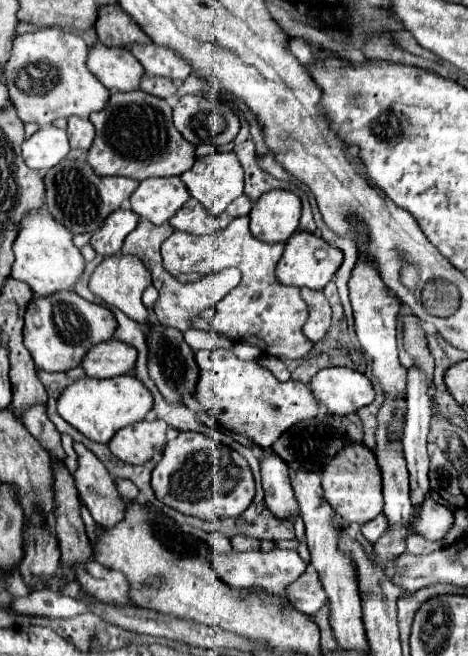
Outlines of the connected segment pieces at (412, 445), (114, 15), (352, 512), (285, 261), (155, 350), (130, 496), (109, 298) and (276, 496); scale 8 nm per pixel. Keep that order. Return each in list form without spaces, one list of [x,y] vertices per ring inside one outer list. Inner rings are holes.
[[[408,369],[408,419],[406,419],[406,433],[404,433],[404,457],[408,463],[408,473],[410,473],[410,495],[412,503],[418,505],[426,495],[428,495],[428,453],[426,453],[426,439],[430,431],[430,401],[426,393],[426,381],[424,375],[416,369]]]
[[[116,5],[100,9],[96,33],[98,39],[108,47],[128,49],[128,45],[134,43],[150,43],[150,37],[128,17],[128,13],[124,13]]]
[[[348,441],[324,469],[320,469],[322,475],[322,489],[324,489],[324,499],[332,505],[332,509],[346,521],[346,523],[366,523],[374,519],[382,511],[382,477],[380,477],[380,467],[376,463],[374,453],[364,447],[358,441]]]
[[[296,231],[288,241],[284,255],[276,267],[276,277],[282,285],[292,285],[292,287],[310,287],[314,291],[322,291],[326,283],[334,277],[342,263],[342,251],[326,243],[322,237],[306,231]]]
[[[158,321],[152,325],[142,325],[148,345],[148,373],[156,383],[158,391],[164,395],[164,401],[172,401],[172,405],[184,405],[186,399],[192,399],[196,393],[200,369],[194,359],[194,351],[186,345],[182,333],[168,325],[160,325]]]
[[[116,479],[116,487],[120,489],[120,495],[124,499],[128,499],[128,501],[140,501],[142,499],[138,487],[132,481],[128,481],[128,479]]]
[[[116,253],[116,255],[106,257],[106,259],[96,267],[96,271],[94,271],[92,277],[90,277],[88,287],[90,287],[90,291],[92,291],[94,295],[98,295],[104,303],[108,303],[108,305],[112,305],[112,307],[118,307],[118,309],[124,311],[130,319],[134,319],[134,321],[138,321],[138,323],[144,323],[144,321],[148,321],[148,311],[146,311],[146,307],[144,307],[144,303],[142,303],[140,297],[142,297],[144,289],[146,289],[150,283],[152,283],[150,273],[148,273],[148,269],[144,267],[144,263],[142,263],[138,257]]]
[[[262,449],[260,473],[268,509],[280,519],[294,519],[298,513],[298,503],[290,485],[288,465],[284,465],[280,455],[272,453],[272,449]]]

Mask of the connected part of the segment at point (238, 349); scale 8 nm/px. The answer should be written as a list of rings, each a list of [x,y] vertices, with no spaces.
[[[234,343],[232,345],[232,353],[238,357],[238,359],[256,359],[260,355],[260,351],[252,345],[246,345],[246,343]]]

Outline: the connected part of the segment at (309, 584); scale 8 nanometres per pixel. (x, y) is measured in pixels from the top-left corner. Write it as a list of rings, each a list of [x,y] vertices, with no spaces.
[[[312,565],[288,587],[288,601],[306,615],[314,615],[326,603],[326,593]]]

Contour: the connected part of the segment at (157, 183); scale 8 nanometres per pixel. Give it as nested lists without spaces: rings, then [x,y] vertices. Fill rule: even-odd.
[[[152,177],[140,181],[138,189],[132,193],[132,211],[142,219],[156,225],[168,221],[186,201],[190,193],[180,177]]]

